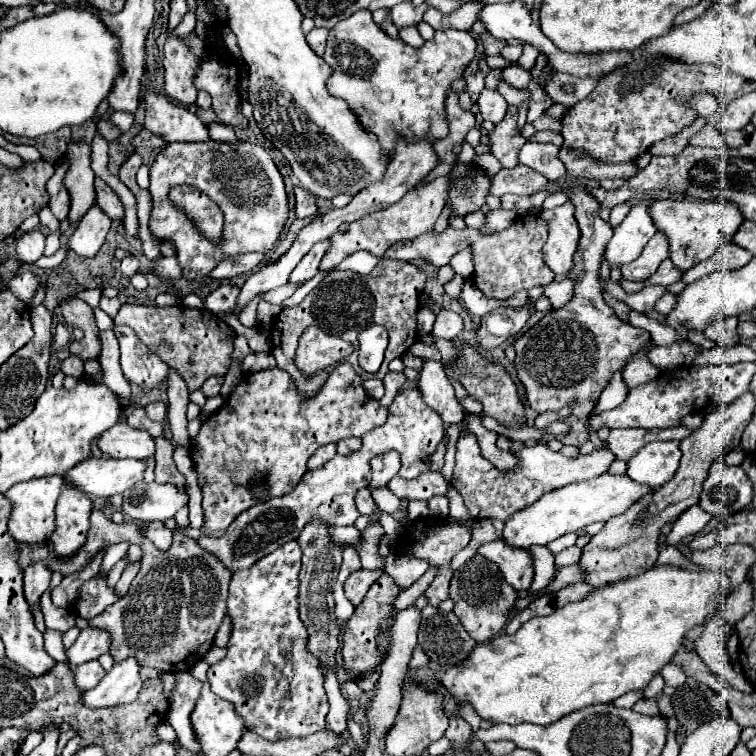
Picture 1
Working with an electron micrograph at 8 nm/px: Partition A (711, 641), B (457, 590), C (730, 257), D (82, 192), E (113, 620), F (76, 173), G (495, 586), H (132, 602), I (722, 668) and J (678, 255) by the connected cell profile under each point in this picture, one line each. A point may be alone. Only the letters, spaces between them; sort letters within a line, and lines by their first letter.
A I
B G
C
D F
E H
J

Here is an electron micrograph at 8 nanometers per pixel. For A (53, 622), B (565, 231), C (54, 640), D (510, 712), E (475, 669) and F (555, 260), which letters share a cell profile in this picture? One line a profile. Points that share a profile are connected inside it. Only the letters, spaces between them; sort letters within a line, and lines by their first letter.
A
B F
C
D E

